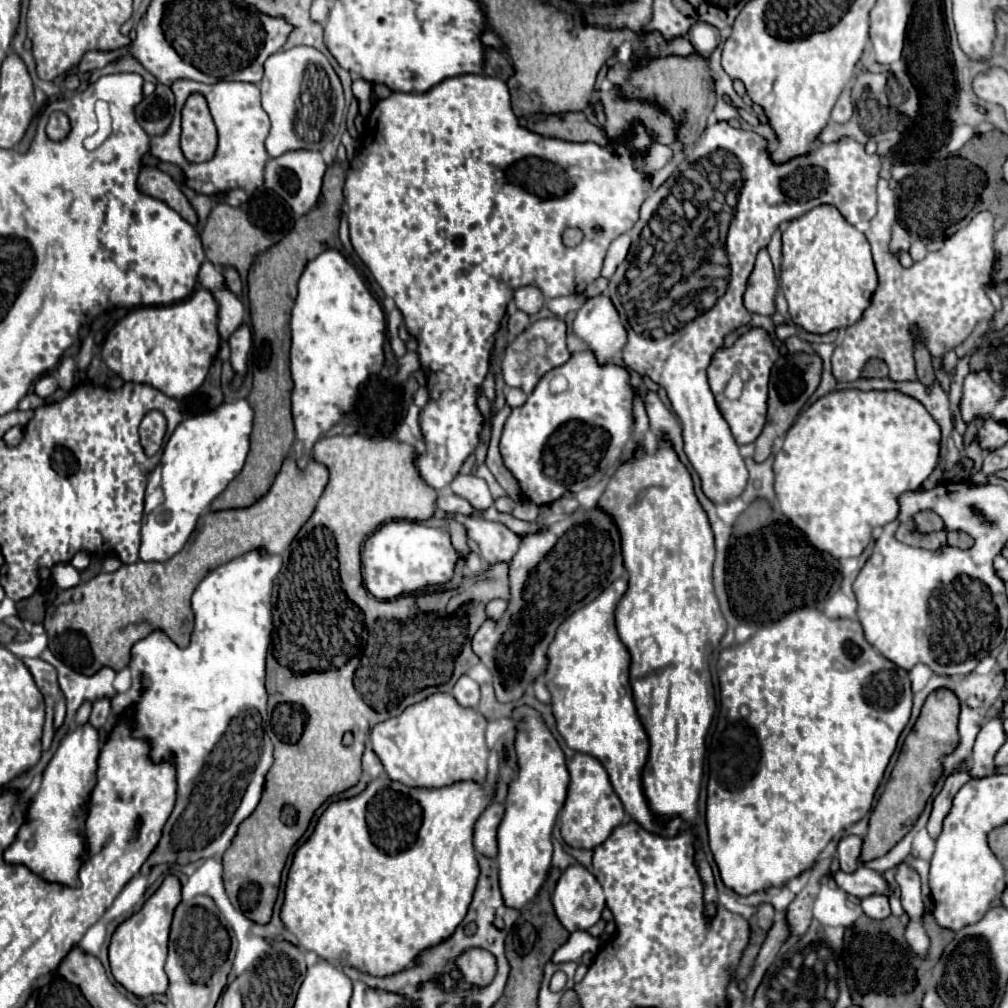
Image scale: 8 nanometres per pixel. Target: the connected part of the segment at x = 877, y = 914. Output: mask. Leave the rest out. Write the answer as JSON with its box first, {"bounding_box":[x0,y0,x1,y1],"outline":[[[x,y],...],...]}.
{"bounding_box":[861,895,891,919],"outline":[[[869,895],[861,899],[861,907],[863,907],[863,913],[871,919],[887,919],[891,915],[887,895]]]}

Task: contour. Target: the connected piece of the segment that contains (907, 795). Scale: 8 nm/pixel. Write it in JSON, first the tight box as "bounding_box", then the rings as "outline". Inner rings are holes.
{"bounding_box":[859,689,959,863],"outline":[[[937,689],[927,697],[913,731],[905,739],[903,751],[899,753],[899,761],[891,771],[885,791],[879,797],[877,807],[871,813],[869,831],[863,839],[861,857],[859,857],[863,863],[885,855],[891,847],[895,847],[903,839],[903,835],[907,835],[911,831],[913,823],[921,815],[921,811],[933,791],[935,781],[939,779],[939,775],[943,771],[941,757],[945,757],[957,745],[957,739],[959,739],[957,737],[957,717],[959,717],[959,701],[951,691]]]}

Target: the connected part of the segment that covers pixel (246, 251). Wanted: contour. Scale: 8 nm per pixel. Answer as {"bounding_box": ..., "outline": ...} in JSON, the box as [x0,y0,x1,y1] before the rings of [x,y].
{"bounding_box":[201,203,273,283],"outline":[[[217,203],[213,207],[213,211],[203,227],[201,241],[203,241],[207,259],[215,267],[235,267],[239,271],[243,283],[247,279],[247,271],[253,265],[255,257],[273,245],[273,243],[269,243],[269,239],[265,239],[265,231],[261,231],[259,227],[253,227],[249,223],[249,217],[245,211],[241,211],[239,207],[229,207],[227,203]]]}

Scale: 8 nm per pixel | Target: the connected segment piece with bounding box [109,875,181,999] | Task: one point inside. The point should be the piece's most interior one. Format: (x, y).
(138, 950)

